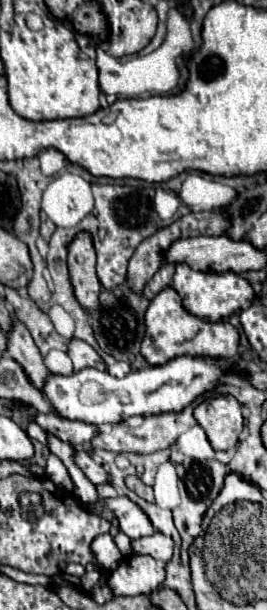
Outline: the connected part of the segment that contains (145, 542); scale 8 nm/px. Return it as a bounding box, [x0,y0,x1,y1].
[132,533,174,563]

